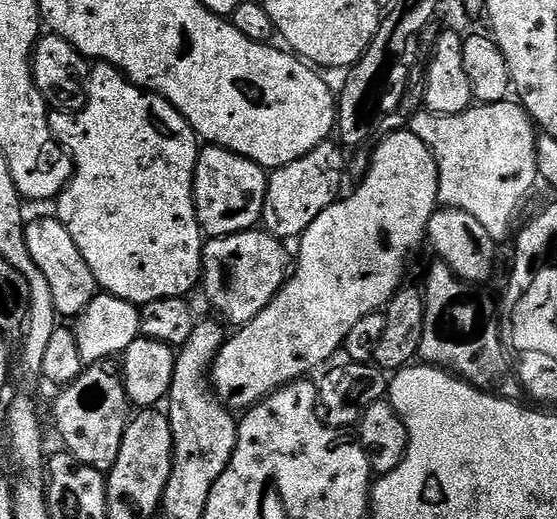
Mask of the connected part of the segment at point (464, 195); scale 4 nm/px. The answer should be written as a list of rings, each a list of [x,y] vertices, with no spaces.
[[[508,99],[497,104],[475,105],[455,116],[437,116],[421,109],[412,121],[410,118],[409,129],[413,137],[415,135],[429,147],[437,163],[435,195],[438,202],[444,208],[461,209],[473,215],[491,239],[503,243],[517,207],[539,179],[536,167],[537,131],[523,106]]]

